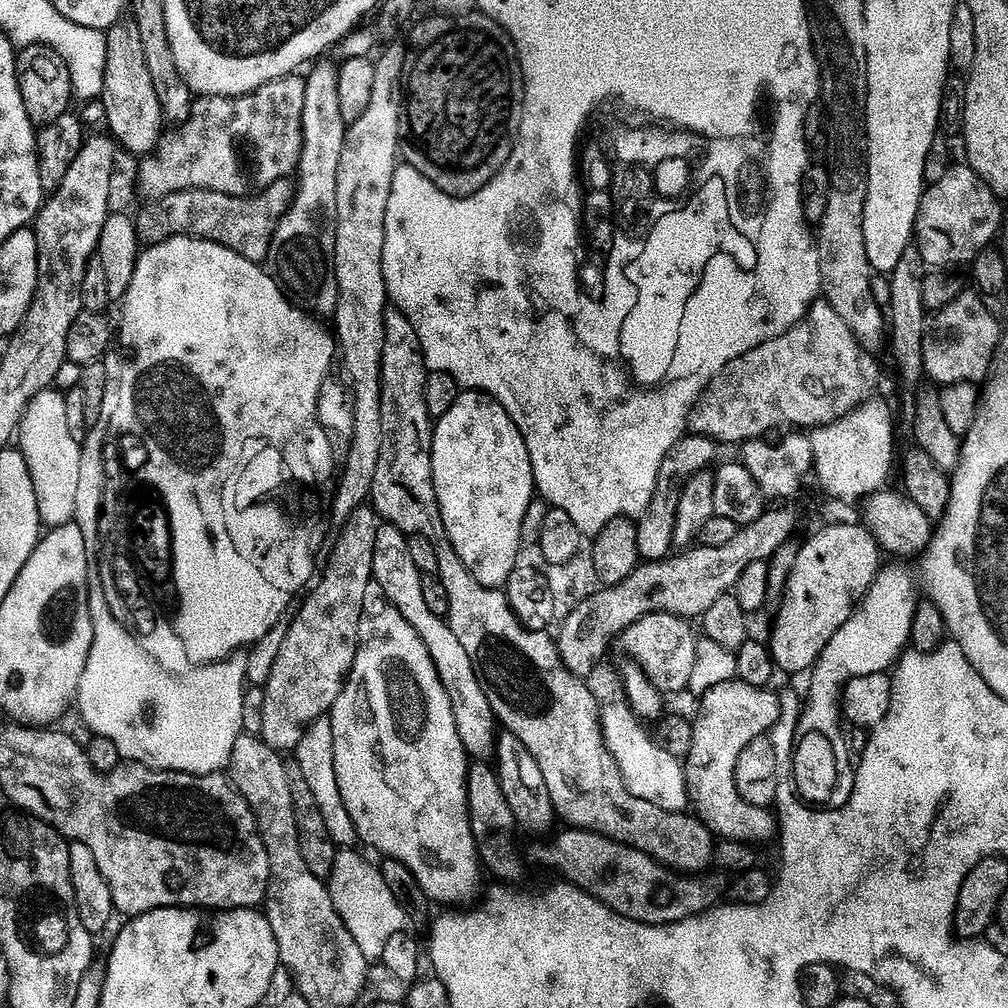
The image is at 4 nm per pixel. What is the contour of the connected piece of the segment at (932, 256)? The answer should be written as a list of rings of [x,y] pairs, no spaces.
[[[949,167],[945,176],[931,185],[920,199],[914,246],[925,265],[932,270],[944,270],[947,264],[960,264],[973,253],[989,247],[1000,234],[999,203],[1001,201],[991,186],[974,169]]]

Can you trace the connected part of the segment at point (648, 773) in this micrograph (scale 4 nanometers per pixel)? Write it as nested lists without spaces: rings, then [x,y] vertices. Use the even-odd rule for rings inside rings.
[[[627,703],[603,705],[600,713],[600,729],[604,731],[604,741],[618,762],[618,770],[622,770],[622,778],[630,790],[643,800],[654,802],[667,812],[688,812],[690,797],[688,794],[688,779],[684,774],[685,765],[675,756],[675,751],[669,750],[659,739],[651,736],[628,707]]]

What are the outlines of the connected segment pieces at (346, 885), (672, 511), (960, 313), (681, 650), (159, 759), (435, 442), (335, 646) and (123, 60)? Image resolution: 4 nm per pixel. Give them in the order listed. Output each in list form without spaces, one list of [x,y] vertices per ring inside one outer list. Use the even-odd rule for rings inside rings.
[[[340,850],[336,853],[336,861],[331,876],[326,881],[328,892],[332,895],[334,910],[342,918],[346,930],[358,942],[358,950],[369,962],[379,961],[382,946],[386,946],[386,938],[405,931],[404,916],[406,910],[390,894],[386,882],[382,882],[379,867],[368,860],[363,860],[356,850]]]
[[[685,434],[680,441],[666,454],[662,470],[658,470],[658,482],[650,506],[639,517],[637,523],[638,550],[645,561],[663,560],[673,551],[674,522],[678,514],[678,502],[686,482],[694,474],[709,467],[716,456],[717,441],[710,436]]]
[[[975,291],[972,292],[964,292],[961,296],[959,293],[951,304],[939,309],[940,325],[927,329],[923,371],[928,372],[933,385],[957,384],[962,380],[980,382],[989,375],[993,367],[1002,325],[996,321],[999,320],[997,313],[986,307]]]
[[[652,612],[634,622],[623,632],[624,648],[632,655],[629,657],[639,664],[659,692],[671,694],[688,688],[694,670],[698,643],[698,635],[696,636],[691,626],[693,625],[683,616],[668,612]]]
[[[124,622],[124,628],[119,631],[115,626],[102,626],[102,634],[96,637],[92,643],[92,649],[88,655],[86,662],[86,670],[82,670],[80,684],[77,685],[74,693],[74,704],[80,707],[80,716],[84,719],[86,727],[92,731],[93,737],[101,740],[110,740],[112,745],[117,748],[121,757],[125,761],[135,762],[137,764],[145,764],[147,768],[157,768],[158,770],[166,770],[167,772],[185,772],[186,774],[194,774],[195,776],[211,776],[220,774],[225,771],[232,763],[232,750],[237,737],[242,734],[243,718],[242,718],[242,702],[244,691],[246,689],[246,668],[242,663],[239,655],[233,654],[227,660],[221,660],[218,664],[202,664],[188,670],[185,676],[174,675],[176,666],[173,664],[164,664],[164,660],[160,660],[160,648],[156,648],[156,637],[152,637],[145,652],[140,649],[140,641],[136,639],[134,629],[130,626],[130,622]],[[152,712],[152,721],[148,721],[144,715]]]
[[[464,390],[456,401],[438,417],[432,433],[432,481],[440,507],[440,517],[448,540],[472,577],[487,588],[507,585],[510,574],[518,567],[516,555],[522,549],[523,518],[536,492],[536,479],[530,462],[530,450],[510,414],[483,392]]]
[[[361,506],[350,514],[350,518],[339,529],[336,545],[328,556],[328,565],[316,584],[316,589],[304,600],[304,605],[296,612],[292,625],[287,625],[284,641],[278,650],[278,658],[274,662],[274,670],[270,674],[264,688],[265,710],[262,711],[262,728],[260,736],[265,744],[269,744],[281,754],[291,753],[308,729],[309,724],[327,717],[340,691],[344,689],[344,682],[352,671],[352,664],[356,661],[356,646],[360,643],[360,619],[364,603],[368,597],[368,590],[373,583],[372,563],[374,562],[374,538],[378,527],[376,509],[371,506]]]
[[[119,22],[107,29],[106,39],[108,49],[106,50],[104,88],[98,100],[99,103],[104,103],[104,116],[108,119],[109,128],[107,131],[123,151],[125,148],[128,152],[151,154],[155,152],[160,142],[162,135],[160,123],[165,123],[166,117],[160,111],[160,99],[154,90],[150,70],[146,66],[140,36],[131,23]]]

